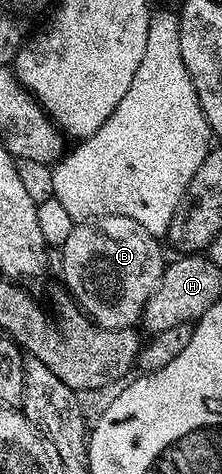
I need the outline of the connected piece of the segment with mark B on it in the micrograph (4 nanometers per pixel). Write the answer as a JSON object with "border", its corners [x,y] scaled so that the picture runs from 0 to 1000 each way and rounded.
{"border":[[[486,454],[374,464],[338,473],[306,504],[270,519],[284,603],[369,656],[459,692],[599,692],[635,675],[644,648],[743,572],[748,542],[734,542],[716,513],[716,502],[667,492],[604,460]]]}

